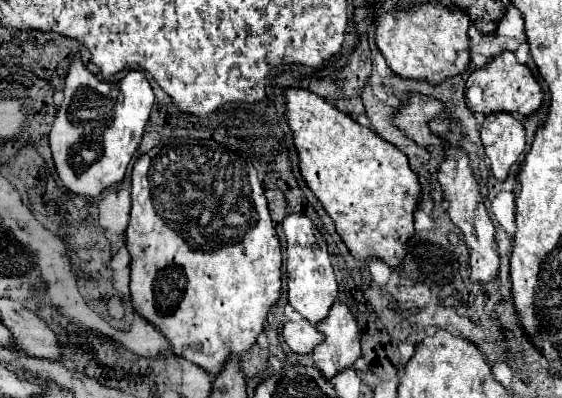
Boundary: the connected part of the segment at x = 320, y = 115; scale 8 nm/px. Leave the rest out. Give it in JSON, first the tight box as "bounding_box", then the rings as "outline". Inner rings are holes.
{"bounding_box":[284,87,420,267],"outline":[[[286,87],[286,89],[284,89],[284,99],[286,99],[286,123],[288,123],[288,127],[292,129],[294,147],[296,147],[296,151],[298,151],[298,161],[300,161],[300,173],[302,173],[306,185],[312,189],[312,193],[314,193],[314,195],[320,199],[320,203],[324,205],[326,213],[332,217],[332,221],[334,221],[334,225],[336,225],[336,231],[338,231],[338,235],[342,237],[342,241],[346,243],[346,247],[350,249],[350,253],[352,253],[356,259],[362,259],[362,261],[366,261],[368,257],[378,257],[378,259],[382,259],[384,263],[388,263],[390,267],[398,267],[398,265],[402,263],[404,255],[406,255],[406,241],[408,241],[408,237],[410,237],[412,231],[414,231],[412,213],[414,213],[414,209],[416,209],[416,205],[418,205],[418,199],[420,199],[420,183],[418,183],[416,173],[408,167],[406,155],[404,155],[402,151],[398,151],[394,145],[390,145],[388,141],[384,141],[376,131],[372,131],[370,127],[360,125],[360,123],[354,121],[348,113],[338,111],[332,103],[328,103],[326,99],[318,97],[318,95],[312,93],[312,91],[296,89],[296,87]]]}

